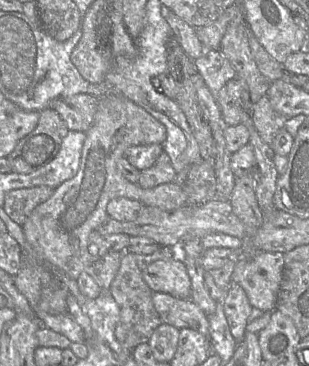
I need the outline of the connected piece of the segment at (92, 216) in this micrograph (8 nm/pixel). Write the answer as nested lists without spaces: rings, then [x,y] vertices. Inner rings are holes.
[[[120,95],[104,96],[99,100],[93,124],[85,133],[86,137],[77,174],[61,183],[47,201],[33,209],[22,224],[22,229],[27,243],[35,251],[36,259],[58,268],[71,279],[77,280],[82,272],[86,272],[93,277],[103,291],[108,291],[125,252],[111,252],[101,257],[94,256],[89,252],[89,236],[108,220],[106,207],[109,201],[117,197],[124,197],[166,211],[179,209],[188,205],[189,202],[181,185],[170,182],[153,188],[141,188],[138,184],[127,180],[119,170],[118,161],[125,157],[127,148],[138,145],[163,144],[167,137],[166,127],[141,106]]]

